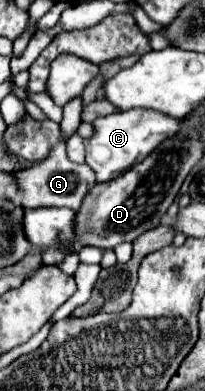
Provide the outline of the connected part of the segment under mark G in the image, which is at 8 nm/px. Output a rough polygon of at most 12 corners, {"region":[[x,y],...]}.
{"region":[[64,143],[16,173],[26,209],[78,211],[96,175]]}

